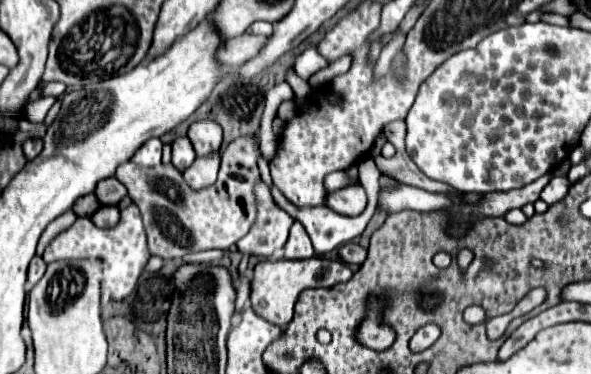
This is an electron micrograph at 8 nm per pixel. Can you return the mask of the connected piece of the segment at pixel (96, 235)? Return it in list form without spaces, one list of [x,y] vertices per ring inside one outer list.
[[[134,203],[126,209],[122,209],[118,225],[110,227],[110,229],[100,229],[88,217],[78,217],[66,231],[62,231],[60,235],[56,235],[50,241],[50,245],[46,247],[42,257],[46,263],[52,263],[56,259],[82,259],[82,257],[102,259],[104,261],[102,289],[110,291],[110,297],[122,299],[122,297],[132,293],[140,273],[144,271],[146,261],[150,259],[148,243],[146,243],[146,231],[142,225],[140,211]]]

